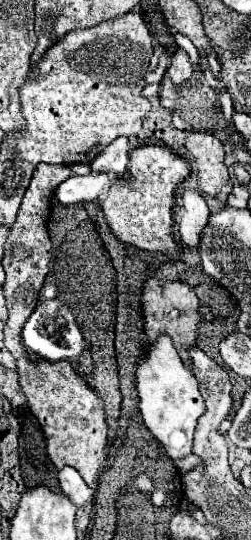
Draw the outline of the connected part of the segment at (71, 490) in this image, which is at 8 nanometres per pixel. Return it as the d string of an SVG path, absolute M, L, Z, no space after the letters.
M65 466L63 470L59 470L57 478L59 478L59 486L61 486L63 494L69 496L77 504L77 508L79 508L77 516L83 516L83 508L91 500L93 490L85 484L81 474L75 468L71 468L71 466Z

